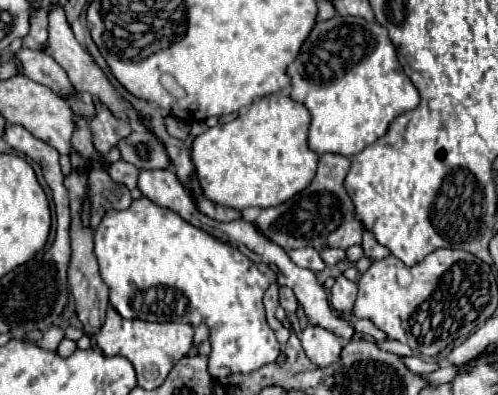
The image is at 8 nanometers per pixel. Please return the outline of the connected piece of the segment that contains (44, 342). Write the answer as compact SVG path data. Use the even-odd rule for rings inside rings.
M53 326L53 328L49 328L47 332L43 332L43 338L41 338L39 346L41 346L43 350L57 350L57 344L59 344L61 340L63 340L63 330L57 328L57 326Z

